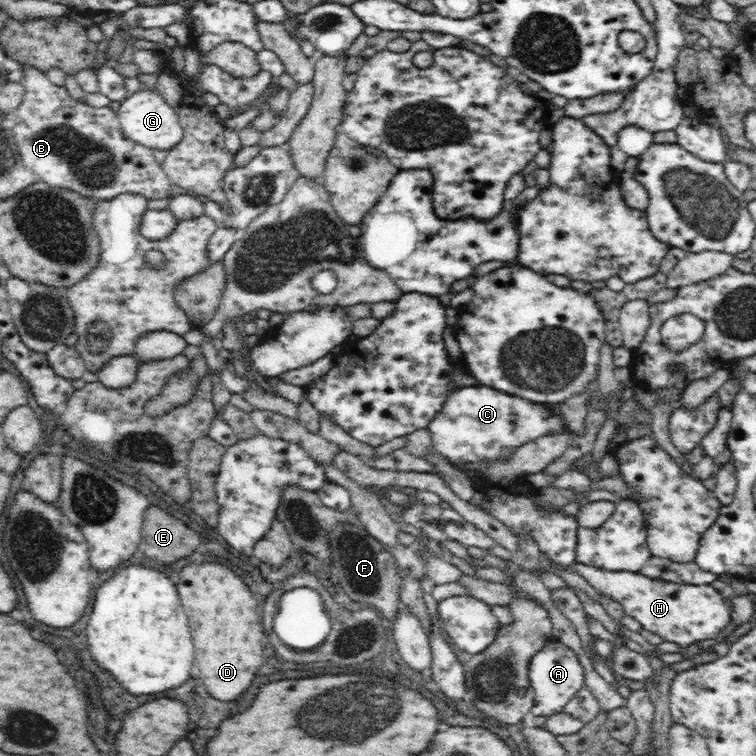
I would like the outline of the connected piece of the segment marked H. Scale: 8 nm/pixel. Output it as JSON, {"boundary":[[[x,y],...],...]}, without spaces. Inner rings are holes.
{"boundary":[[[575,563],[574,568],[601,596],[608,596],[621,604],[625,614],[638,620],[642,629],[658,634],[666,642],[675,642],[682,648],[700,640],[717,639],[720,630],[724,630],[732,619],[729,602],[710,584],[694,586],[671,583],[638,572],[609,571],[582,563]]]}

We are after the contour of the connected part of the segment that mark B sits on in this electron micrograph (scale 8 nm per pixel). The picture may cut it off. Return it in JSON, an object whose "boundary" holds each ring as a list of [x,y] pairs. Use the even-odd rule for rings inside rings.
{"boundary":[[[22,66],[24,76],[18,83],[25,88],[24,96],[20,106],[6,117],[16,122],[11,132],[22,164],[37,175],[38,180],[56,188],[73,190],[96,200],[110,200],[126,193],[140,194],[152,200],[172,196],[172,183],[161,165],[156,162],[152,149],[130,140],[122,133],[117,111],[108,105],[92,107],[84,101],[74,100],[65,86],[52,83],[47,74],[33,67]]]}

